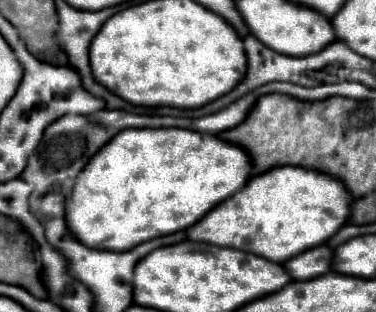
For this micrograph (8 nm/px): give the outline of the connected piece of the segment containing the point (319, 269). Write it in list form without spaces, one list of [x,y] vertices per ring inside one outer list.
[[[316,246],[312,250],[306,250],[290,260],[284,262],[286,272],[290,272],[290,276],[294,276],[294,280],[308,280],[308,278],[316,278],[322,276],[330,270],[330,258],[332,258],[332,248],[326,246]]]

